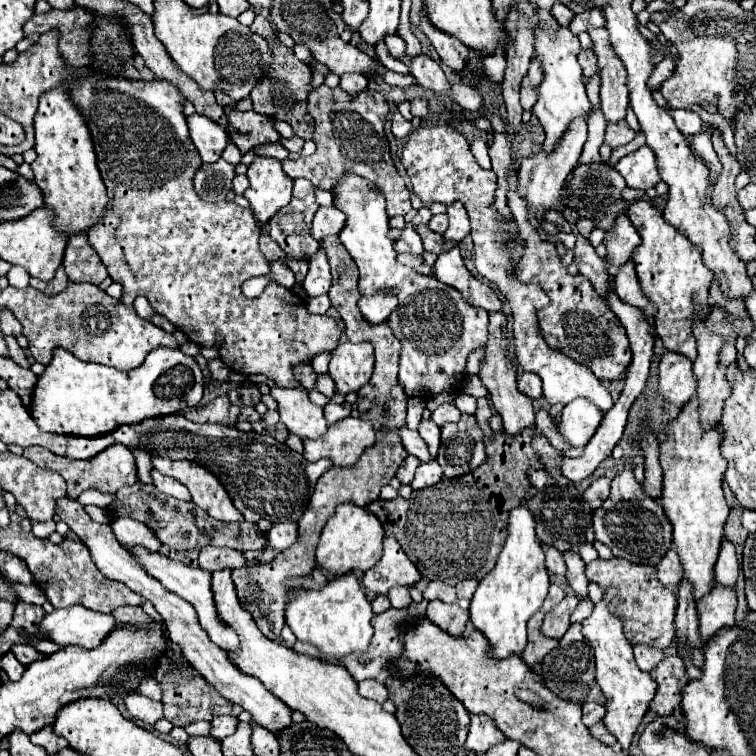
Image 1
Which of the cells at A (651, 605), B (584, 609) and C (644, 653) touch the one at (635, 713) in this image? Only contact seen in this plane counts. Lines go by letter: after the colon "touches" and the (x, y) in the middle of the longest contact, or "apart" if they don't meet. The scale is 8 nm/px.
A: touches (618, 614)
B: touches (589, 615)
C: touches (636, 662)

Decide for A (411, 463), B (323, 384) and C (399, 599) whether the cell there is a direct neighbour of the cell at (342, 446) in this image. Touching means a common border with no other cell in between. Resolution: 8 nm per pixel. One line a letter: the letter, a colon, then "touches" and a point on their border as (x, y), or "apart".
A: apart
B: apart
C: apart

